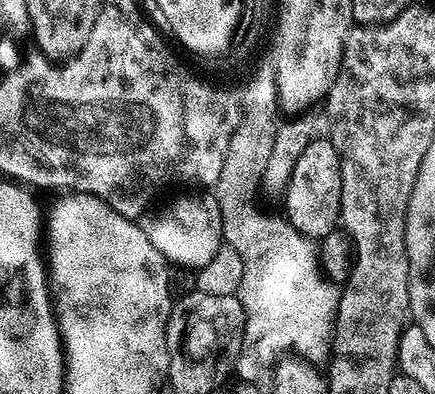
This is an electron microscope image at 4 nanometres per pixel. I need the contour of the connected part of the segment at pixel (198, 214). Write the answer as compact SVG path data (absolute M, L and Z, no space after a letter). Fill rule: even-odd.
M201 190L198 196L181 196L173 200L153 221L144 225L145 236L159 250L170 265L196 270L207 266L211 258L221 249L227 233L219 210L216 195L209 190Z

